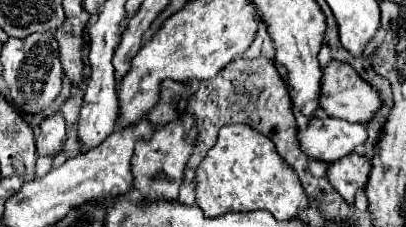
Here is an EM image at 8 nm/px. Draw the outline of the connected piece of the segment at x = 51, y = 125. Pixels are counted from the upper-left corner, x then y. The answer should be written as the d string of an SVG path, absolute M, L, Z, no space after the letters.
M53 113L45 117L39 125L37 133L37 155L39 157L55 157L63 149L65 139L65 119L61 113Z

